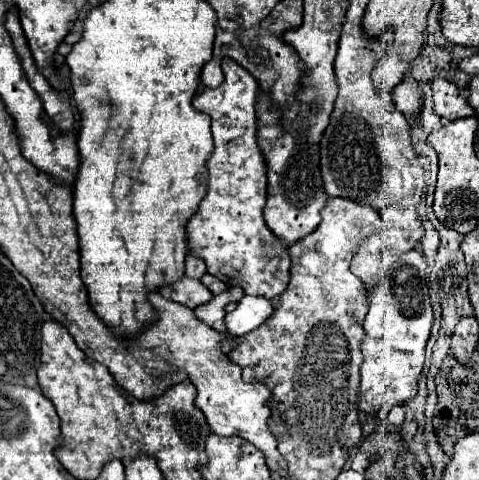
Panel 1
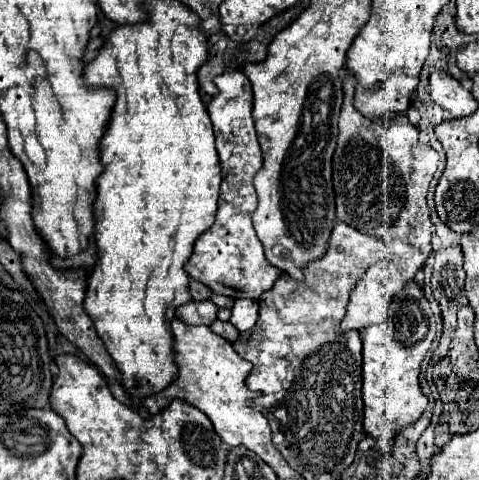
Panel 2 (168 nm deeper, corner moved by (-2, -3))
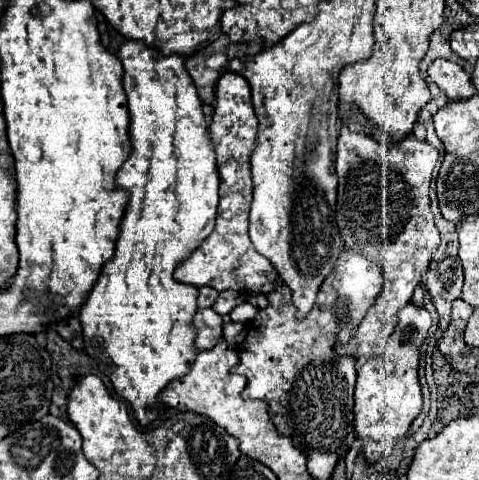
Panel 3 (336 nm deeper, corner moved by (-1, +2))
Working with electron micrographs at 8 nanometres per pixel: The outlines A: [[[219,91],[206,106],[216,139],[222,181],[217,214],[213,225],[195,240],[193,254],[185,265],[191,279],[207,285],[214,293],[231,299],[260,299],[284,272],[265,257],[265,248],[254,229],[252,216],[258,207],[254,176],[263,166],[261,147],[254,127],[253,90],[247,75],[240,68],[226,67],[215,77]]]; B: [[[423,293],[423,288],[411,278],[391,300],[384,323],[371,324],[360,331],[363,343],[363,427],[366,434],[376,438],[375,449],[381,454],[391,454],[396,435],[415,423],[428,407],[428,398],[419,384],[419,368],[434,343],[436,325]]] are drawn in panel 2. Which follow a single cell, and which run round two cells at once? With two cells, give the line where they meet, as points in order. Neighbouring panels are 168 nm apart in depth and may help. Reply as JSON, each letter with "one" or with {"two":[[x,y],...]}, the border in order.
{"A":"one","B":"one"}

